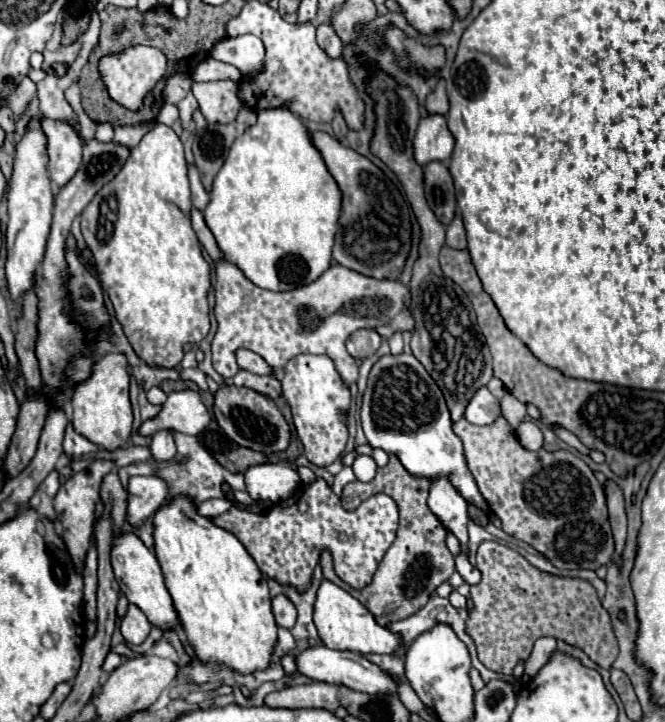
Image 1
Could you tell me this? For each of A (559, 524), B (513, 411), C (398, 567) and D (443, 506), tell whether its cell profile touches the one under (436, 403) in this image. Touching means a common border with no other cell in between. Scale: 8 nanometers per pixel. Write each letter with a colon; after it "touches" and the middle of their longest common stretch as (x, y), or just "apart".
A: touches (470, 469)
B: apart
C: touches (407, 470)
D: touches (453, 487)

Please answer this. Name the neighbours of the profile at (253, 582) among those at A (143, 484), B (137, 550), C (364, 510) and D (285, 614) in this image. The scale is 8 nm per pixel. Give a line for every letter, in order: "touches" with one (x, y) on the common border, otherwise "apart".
A: touches (159, 506)
B: touches (168, 589)
C: touches (242, 544)
D: touches (272, 612)

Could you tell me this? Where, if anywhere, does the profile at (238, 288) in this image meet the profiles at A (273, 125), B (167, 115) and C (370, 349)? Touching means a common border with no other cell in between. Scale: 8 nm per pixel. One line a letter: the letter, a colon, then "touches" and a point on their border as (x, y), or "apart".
A: touches (267, 288)
B: apart
C: touches (353, 332)

